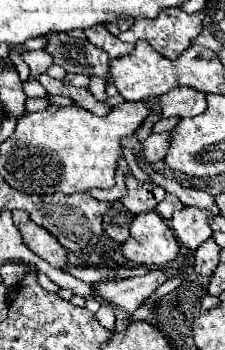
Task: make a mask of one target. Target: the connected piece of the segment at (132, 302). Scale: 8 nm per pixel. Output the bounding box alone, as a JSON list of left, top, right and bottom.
[90,269,166,315]

